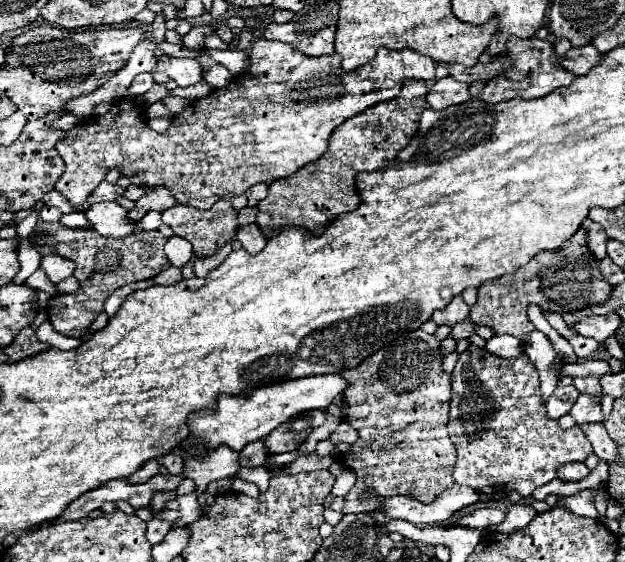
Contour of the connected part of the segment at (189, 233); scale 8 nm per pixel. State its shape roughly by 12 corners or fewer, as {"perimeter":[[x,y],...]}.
{"perimeter":[[220,198],[210,211],[174,205],[162,221],[210,257],[238,231],[238,210]]}

